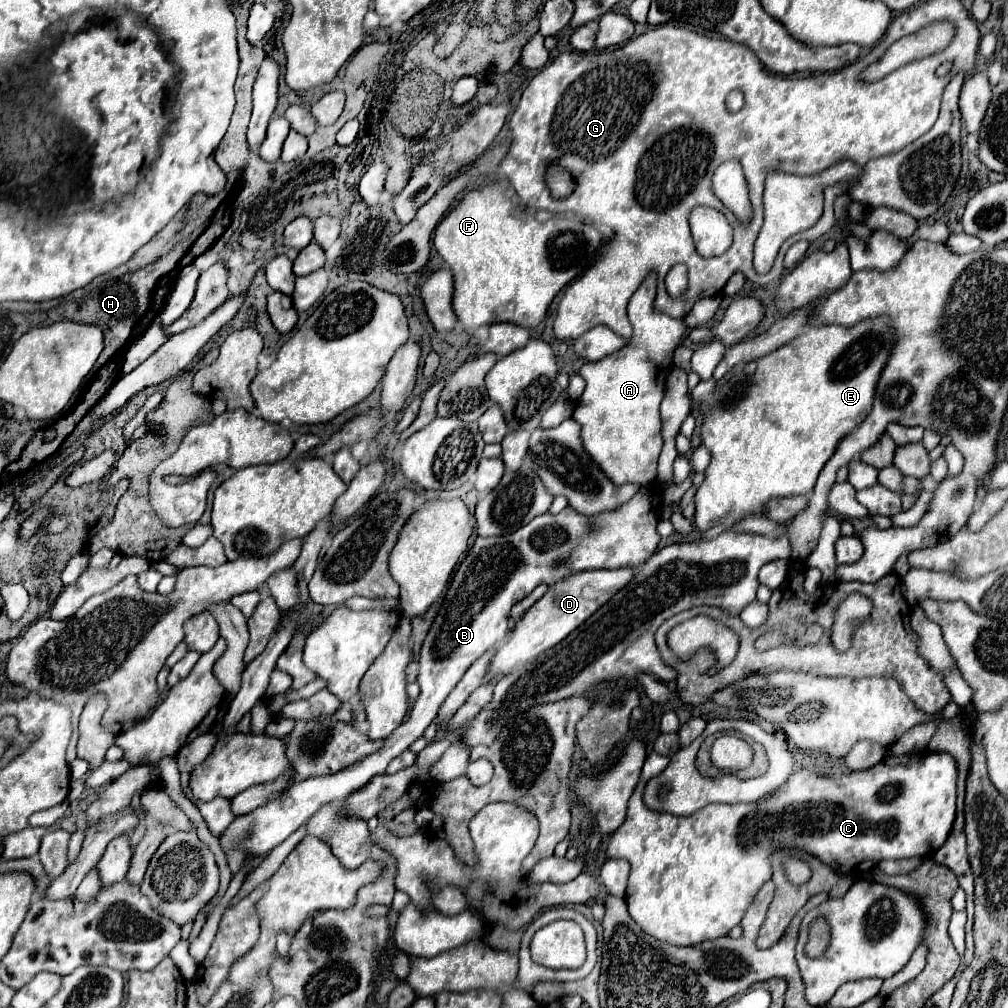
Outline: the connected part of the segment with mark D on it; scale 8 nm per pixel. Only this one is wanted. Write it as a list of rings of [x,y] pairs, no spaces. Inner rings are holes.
[[[629,566],[623,570],[589,570],[585,574],[573,574],[571,578],[565,578],[559,584],[551,586],[549,592],[539,602],[535,602],[529,608],[529,612],[515,624],[515,630],[511,632],[507,644],[497,650],[485,680],[501,678],[515,666],[527,664],[541,652],[559,644],[575,628],[579,628],[591,614],[595,614],[599,606],[607,604],[611,596],[615,596],[623,586],[627,586],[627,582],[631,582],[631,574],[635,574],[635,568]]]

